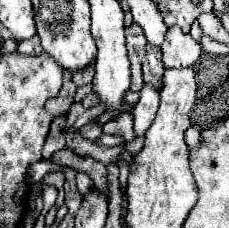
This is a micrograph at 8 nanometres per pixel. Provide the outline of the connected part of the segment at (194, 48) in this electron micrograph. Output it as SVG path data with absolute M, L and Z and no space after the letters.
M171 28L163 46L163 64L165 68L181 68L193 64L201 56L201 46L191 38L191 34L183 34L181 30Z

